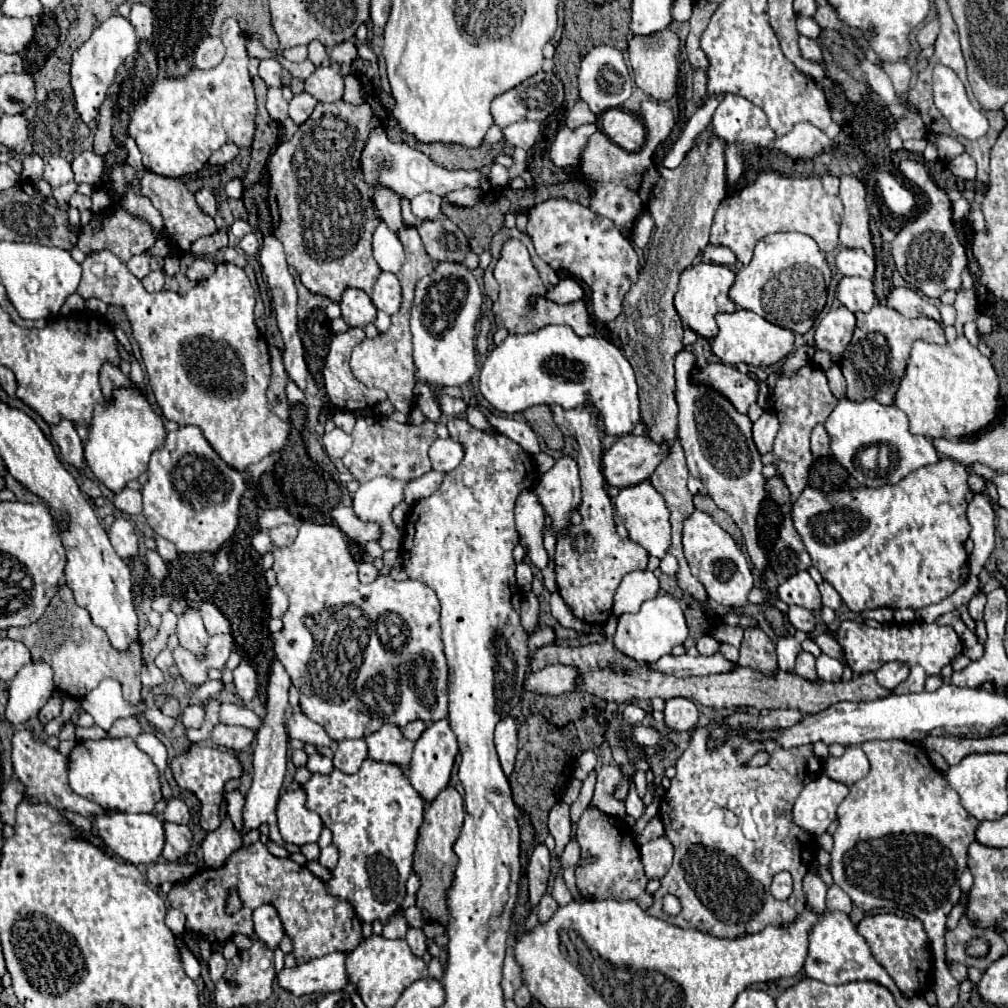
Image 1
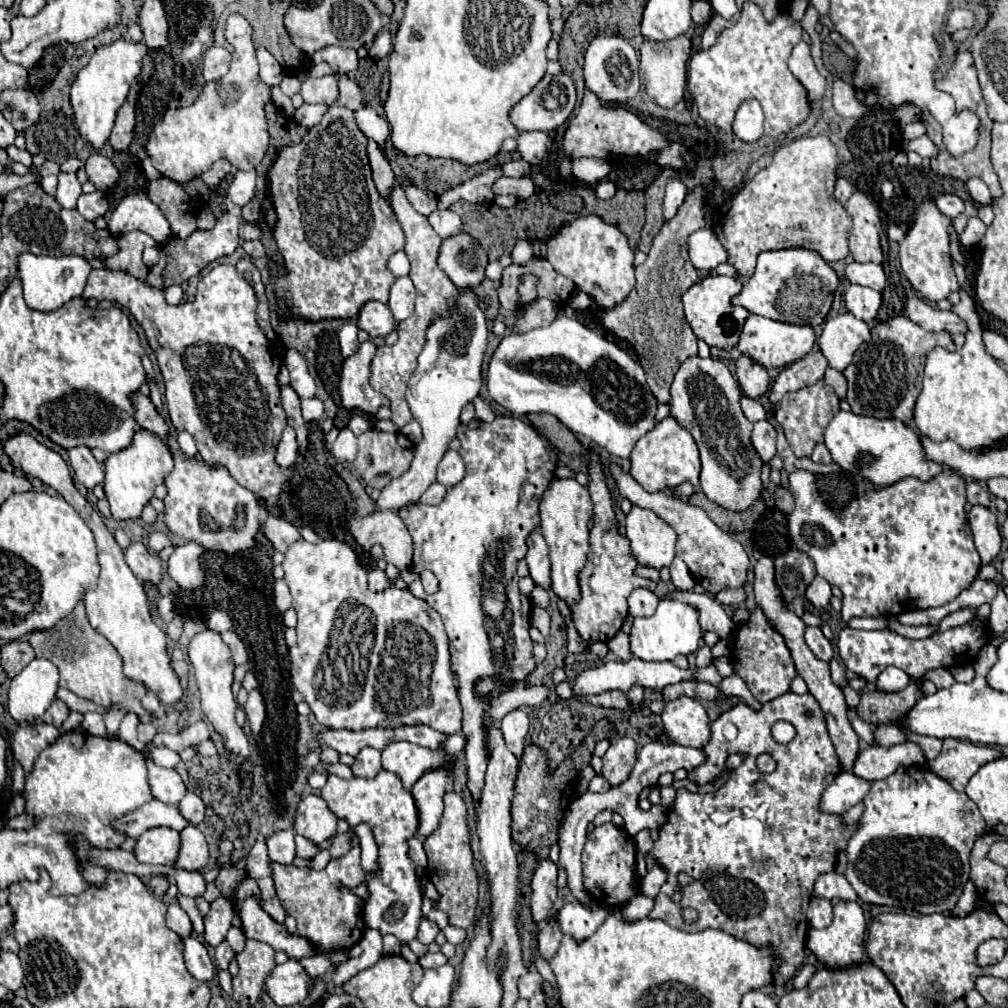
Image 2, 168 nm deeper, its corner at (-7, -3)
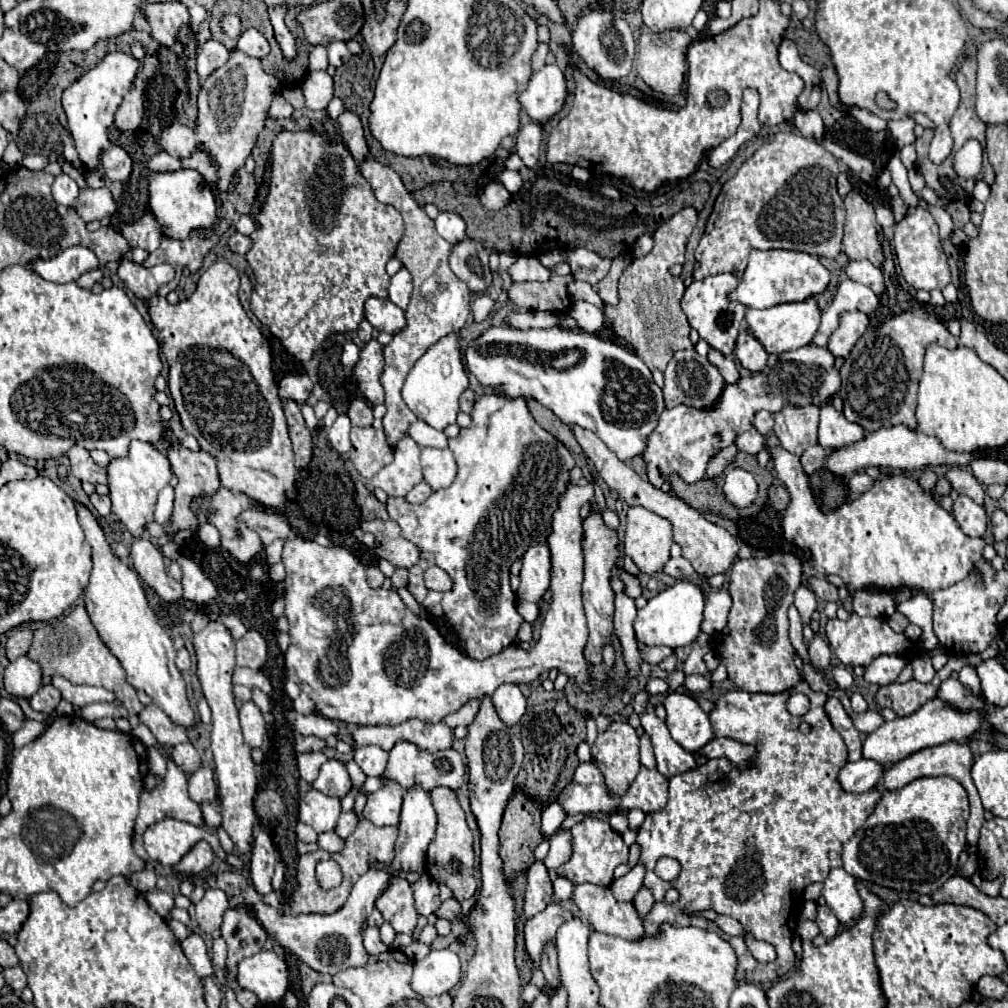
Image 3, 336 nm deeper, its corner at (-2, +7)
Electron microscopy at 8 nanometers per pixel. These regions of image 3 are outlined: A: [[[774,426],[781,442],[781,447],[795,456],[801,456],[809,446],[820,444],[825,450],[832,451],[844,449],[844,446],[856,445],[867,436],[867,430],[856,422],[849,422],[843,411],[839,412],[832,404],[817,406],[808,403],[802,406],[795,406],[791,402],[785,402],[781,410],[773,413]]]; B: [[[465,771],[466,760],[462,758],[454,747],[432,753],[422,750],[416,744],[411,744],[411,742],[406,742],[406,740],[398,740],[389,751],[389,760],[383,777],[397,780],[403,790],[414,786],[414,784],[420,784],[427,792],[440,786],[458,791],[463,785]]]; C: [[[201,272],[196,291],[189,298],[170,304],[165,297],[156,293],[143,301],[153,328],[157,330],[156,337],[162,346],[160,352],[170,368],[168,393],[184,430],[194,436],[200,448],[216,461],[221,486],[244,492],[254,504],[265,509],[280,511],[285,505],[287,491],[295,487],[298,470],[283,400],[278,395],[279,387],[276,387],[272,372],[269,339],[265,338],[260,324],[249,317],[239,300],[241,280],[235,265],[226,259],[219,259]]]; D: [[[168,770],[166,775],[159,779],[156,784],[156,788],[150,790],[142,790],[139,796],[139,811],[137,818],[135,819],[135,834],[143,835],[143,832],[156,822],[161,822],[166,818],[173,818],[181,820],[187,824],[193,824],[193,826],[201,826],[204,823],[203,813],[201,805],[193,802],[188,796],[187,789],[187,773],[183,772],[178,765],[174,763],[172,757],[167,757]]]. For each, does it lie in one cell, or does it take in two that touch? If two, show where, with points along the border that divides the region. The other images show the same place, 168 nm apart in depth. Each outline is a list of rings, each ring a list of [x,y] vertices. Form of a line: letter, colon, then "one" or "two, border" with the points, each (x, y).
A: two, border (821, 407), (819, 409), (817, 425), (817, 443)
B: one
C: one
D: one

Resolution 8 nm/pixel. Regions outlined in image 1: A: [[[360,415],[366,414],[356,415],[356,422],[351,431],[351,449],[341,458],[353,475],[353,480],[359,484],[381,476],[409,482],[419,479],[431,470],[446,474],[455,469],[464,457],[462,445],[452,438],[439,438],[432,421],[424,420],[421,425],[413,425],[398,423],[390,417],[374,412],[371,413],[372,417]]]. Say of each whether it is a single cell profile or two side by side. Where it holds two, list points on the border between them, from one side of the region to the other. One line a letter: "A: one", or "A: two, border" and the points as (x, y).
A: two, border (438, 438), (428, 449), (432, 469)

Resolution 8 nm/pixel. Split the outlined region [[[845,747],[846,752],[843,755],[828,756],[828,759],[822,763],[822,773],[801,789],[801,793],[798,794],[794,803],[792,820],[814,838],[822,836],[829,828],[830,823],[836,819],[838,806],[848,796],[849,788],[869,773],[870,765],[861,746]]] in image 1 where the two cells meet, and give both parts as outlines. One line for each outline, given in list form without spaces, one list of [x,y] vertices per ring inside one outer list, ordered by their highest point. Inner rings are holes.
[[[845,746],[846,752],[839,757],[829,757],[822,763],[822,773],[848,788],[869,773],[870,765],[861,746]]]
[[[819,774],[801,789],[792,809],[792,820],[814,838],[823,835],[837,817],[837,809],[848,796],[849,788]]]

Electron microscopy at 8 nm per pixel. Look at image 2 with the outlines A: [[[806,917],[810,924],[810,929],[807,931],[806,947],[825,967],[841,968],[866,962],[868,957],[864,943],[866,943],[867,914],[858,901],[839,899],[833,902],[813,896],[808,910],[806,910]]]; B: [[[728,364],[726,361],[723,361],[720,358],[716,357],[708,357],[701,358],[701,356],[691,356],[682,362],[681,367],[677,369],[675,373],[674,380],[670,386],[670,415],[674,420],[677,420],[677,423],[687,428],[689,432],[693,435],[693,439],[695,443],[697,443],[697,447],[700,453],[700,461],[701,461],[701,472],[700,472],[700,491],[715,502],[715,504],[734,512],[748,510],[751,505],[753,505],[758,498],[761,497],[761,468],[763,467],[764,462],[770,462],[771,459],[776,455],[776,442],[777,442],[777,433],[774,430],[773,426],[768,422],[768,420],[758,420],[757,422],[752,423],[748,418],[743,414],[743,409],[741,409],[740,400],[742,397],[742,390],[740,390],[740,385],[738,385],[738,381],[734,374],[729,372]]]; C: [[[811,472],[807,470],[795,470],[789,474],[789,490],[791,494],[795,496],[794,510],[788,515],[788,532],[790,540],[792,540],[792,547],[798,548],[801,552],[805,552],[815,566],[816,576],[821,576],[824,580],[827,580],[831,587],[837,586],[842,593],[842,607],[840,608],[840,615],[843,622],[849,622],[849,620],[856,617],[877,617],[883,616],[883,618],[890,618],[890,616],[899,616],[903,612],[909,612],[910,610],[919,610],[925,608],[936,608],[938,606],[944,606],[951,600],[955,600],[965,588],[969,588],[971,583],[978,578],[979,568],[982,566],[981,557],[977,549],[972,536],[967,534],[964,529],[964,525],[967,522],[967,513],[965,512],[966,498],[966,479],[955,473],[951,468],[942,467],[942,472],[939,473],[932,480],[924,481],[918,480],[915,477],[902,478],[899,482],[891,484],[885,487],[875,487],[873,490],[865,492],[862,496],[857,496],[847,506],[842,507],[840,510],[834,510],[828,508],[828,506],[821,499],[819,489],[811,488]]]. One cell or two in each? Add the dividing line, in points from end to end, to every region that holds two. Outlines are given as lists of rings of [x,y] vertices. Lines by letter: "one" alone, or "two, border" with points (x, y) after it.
A: two, border (833, 902), (831, 905), (832, 920), (828, 926), (810, 928)
B: two, border (754, 423), (750, 433), (750, 442), (754, 451), (763, 462)
C: one

